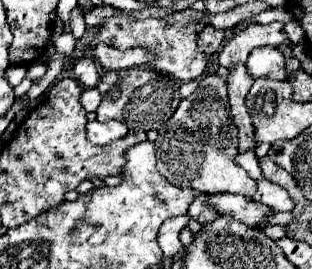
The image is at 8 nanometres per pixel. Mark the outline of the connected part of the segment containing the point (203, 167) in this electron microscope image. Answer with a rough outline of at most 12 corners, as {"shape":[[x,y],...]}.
{"shape":[[204,76],[158,130],[158,170],[252,198],[226,84]]}

